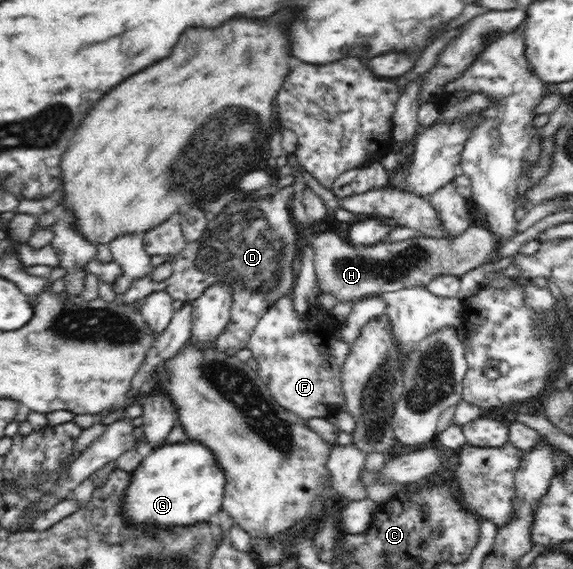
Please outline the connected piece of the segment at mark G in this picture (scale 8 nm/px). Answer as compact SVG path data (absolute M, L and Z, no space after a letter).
M200 441L164 444L144 452L122 500L124 521L144 526L190 526L213 521L222 506L226 478L212 451Z

